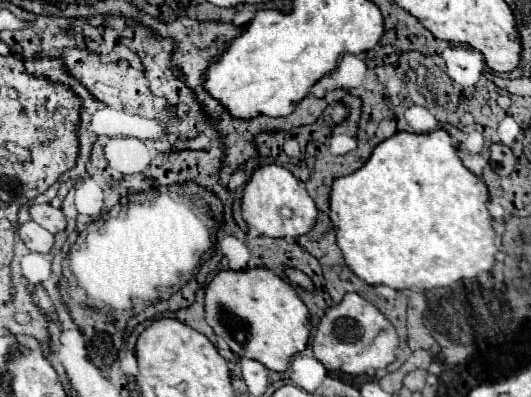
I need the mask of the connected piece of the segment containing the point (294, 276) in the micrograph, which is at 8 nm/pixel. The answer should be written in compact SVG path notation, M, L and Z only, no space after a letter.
M286 267L286 277L288 277L288 281L290 283L294 283L294 285L300 285L304 291L310 291L310 293L314 293L316 291L316 287L314 287L314 283L312 283L312 279L306 275L306 273L302 273L302 271L298 271L298 269L294 269L294 267Z

